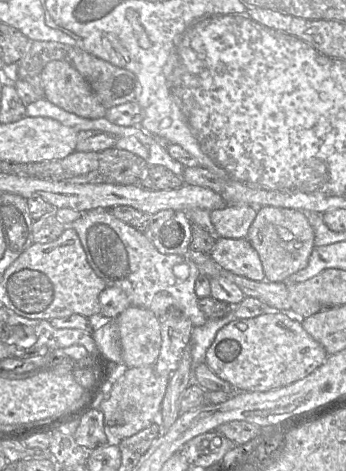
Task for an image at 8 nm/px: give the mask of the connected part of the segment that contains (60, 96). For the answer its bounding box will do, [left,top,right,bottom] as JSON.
[41,61,107,118]

